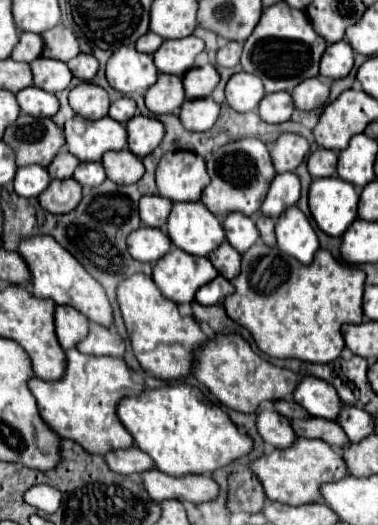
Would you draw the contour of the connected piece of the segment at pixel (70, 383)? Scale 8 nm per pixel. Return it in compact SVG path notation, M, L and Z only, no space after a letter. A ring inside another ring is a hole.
M76 347L66 351L66 371L58 381L44 381L32 377L28 381L32 395L38 401L38 411L44 423L62 439L72 439L86 451L104 455L118 447L130 447L134 443L132 435L120 423L116 415L116 405L122 397L138 395L144 385L130 379L130 369L120 357L92 357L80 353Z

